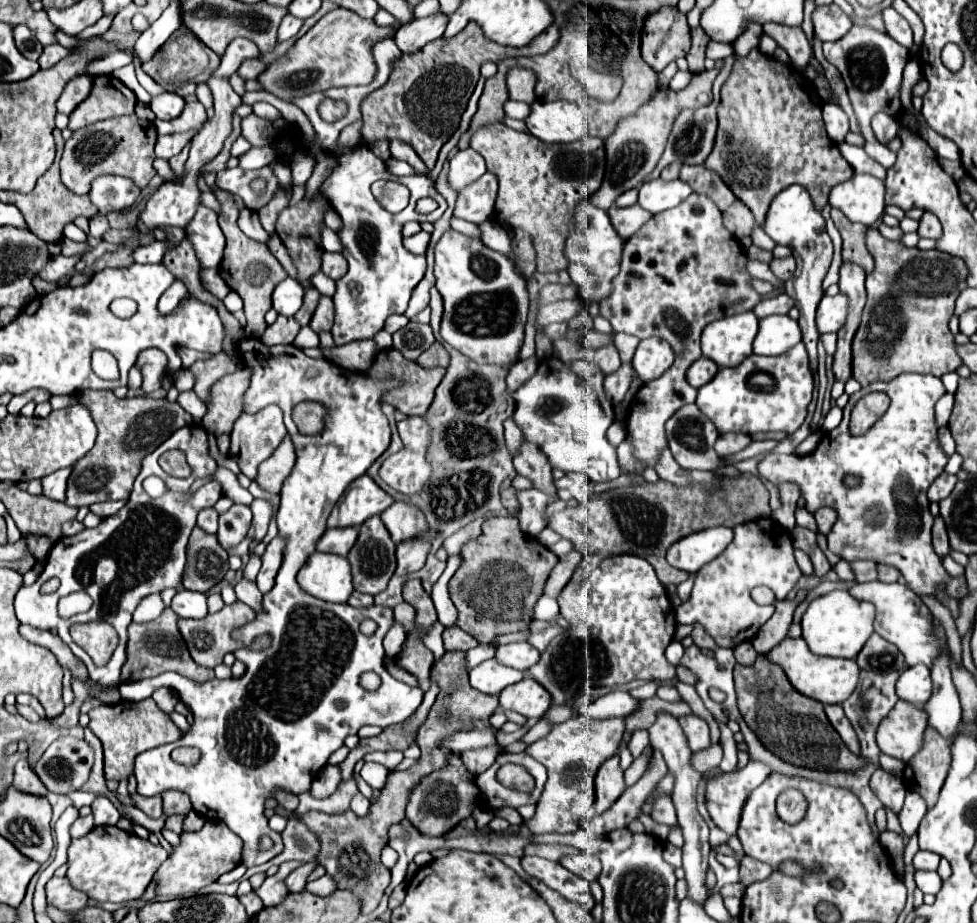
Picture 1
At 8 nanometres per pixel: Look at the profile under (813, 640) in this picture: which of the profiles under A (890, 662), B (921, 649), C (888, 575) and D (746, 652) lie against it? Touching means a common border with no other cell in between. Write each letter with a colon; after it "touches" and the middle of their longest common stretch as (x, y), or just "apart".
A: touches (864, 644)
B: touches (866, 601)
C: apart
D: apart

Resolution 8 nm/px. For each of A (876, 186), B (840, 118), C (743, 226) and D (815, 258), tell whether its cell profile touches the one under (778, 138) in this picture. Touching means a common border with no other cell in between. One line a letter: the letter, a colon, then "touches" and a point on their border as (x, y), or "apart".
A: touches (837, 184)
B: touches (825, 127)
C: touches (749, 209)
D: touches (785, 189)

